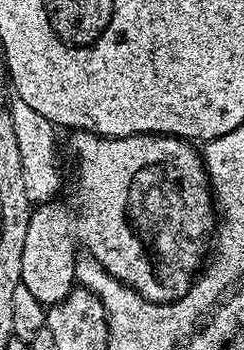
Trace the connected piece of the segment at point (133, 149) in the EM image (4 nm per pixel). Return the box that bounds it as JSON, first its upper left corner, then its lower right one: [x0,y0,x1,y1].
[21,130,217,307]

